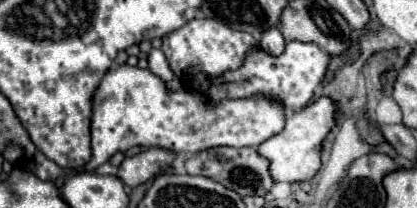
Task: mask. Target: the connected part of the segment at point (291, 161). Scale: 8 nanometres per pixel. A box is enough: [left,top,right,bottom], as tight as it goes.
[257,97,335,183]

